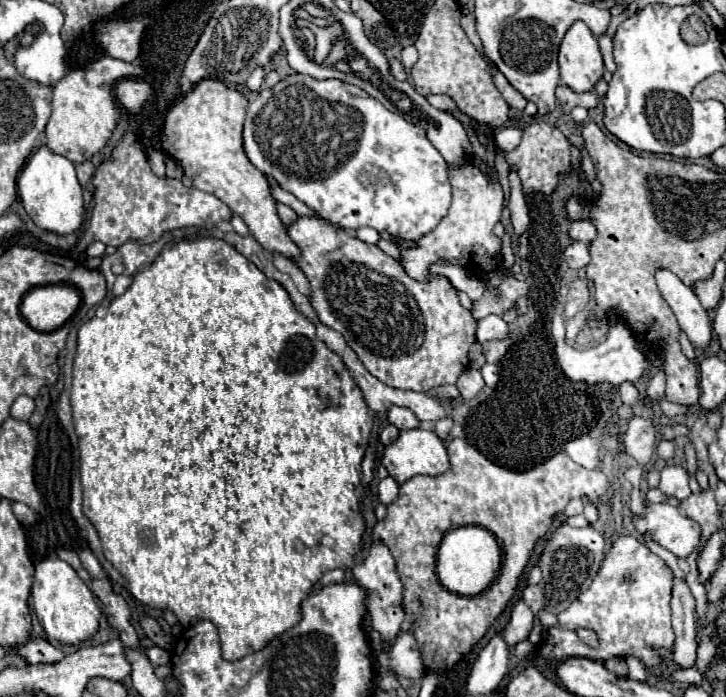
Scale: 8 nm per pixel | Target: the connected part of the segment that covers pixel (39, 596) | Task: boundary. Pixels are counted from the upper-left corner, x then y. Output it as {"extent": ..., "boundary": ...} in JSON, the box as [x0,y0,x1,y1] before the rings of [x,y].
{"extent":[31,558,101,644],"boundary":[[[47,558],[35,566],[35,580],[31,590],[35,614],[45,628],[47,636],[61,644],[79,644],[91,638],[99,628],[101,608],[89,590],[89,586],[77,576],[77,572],[59,558]]]}

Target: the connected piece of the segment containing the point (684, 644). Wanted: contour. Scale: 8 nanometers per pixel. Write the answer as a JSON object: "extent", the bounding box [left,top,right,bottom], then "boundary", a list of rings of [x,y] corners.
{"extent":[671,578,697,668],"boundary":[[[673,578],[673,598],[671,598],[671,612],[673,612],[673,630],[675,630],[675,644],[673,644],[673,662],[681,668],[691,668],[695,664],[695,650],[697,650],[697,624],[695,624],[695,598],[685,580]]]}

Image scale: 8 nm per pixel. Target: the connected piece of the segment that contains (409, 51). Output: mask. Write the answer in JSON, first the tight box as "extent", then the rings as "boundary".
{"extent":[401,46,417,72],"boundary":[[[407,46],[407,48],[403,48],[403,52],[401,52],[401,62],[403,62],[405,70],[407,70],[407,72],[411,72],[413,64],[417,62],[417,50],[415,50],[413,46]]]}

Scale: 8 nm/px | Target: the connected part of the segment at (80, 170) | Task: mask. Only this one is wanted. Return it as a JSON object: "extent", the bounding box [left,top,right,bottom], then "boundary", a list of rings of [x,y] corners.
{"extent":[77,160,95,186],"boundary":[[[91,160],[77,164],[77,176],[79,176],[79,182],[81,182],[83,186],[91,180],[93,172],[95,172],[95,166],[93,166],[93,162],[91,162]]]}

